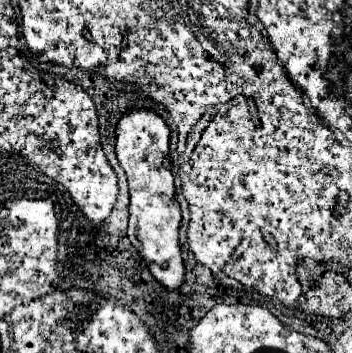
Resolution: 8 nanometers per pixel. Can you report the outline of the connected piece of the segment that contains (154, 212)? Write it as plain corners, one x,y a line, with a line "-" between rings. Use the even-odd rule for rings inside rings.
132,106
116,126
116,156
128,176
130,222
128,238
140,252
152,276
166,288
178,288
184,280
184,264
178,242
180,208
174,198
174,176
170,162
170,126
154,110

